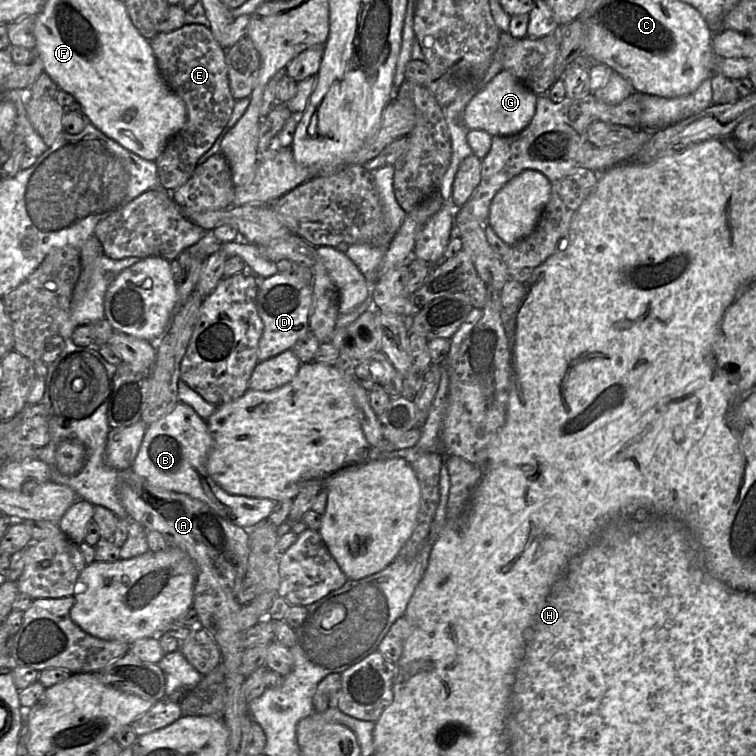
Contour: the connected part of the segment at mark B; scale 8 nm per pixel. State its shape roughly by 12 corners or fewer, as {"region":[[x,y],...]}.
{"region":[[179,401],[147,426],[131,468],[236,526],[276,502],[229,494],[206,468],[206,421]]}

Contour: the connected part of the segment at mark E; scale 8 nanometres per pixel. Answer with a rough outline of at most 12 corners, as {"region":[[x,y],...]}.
{"region":[[184,25],[150,45],[187,107],[155,161],[158,188],[191,178],[232,115],[226,50]]}

